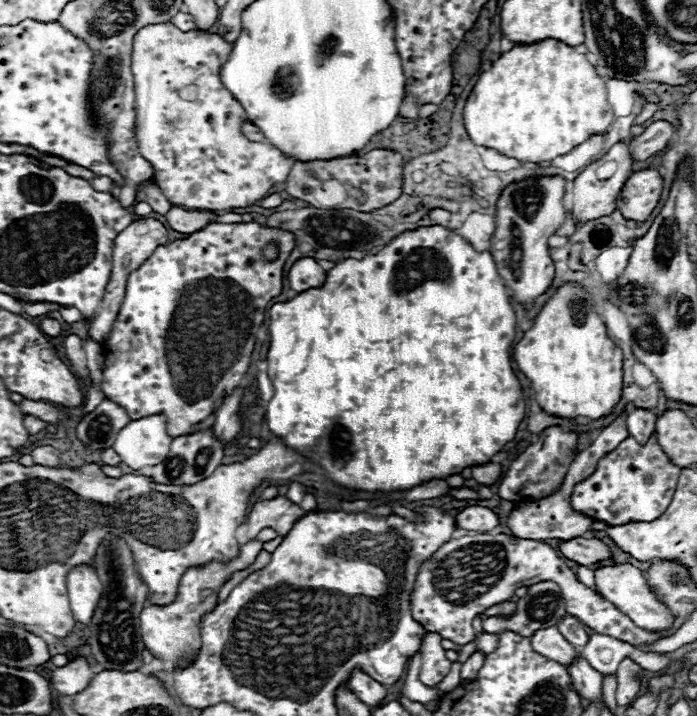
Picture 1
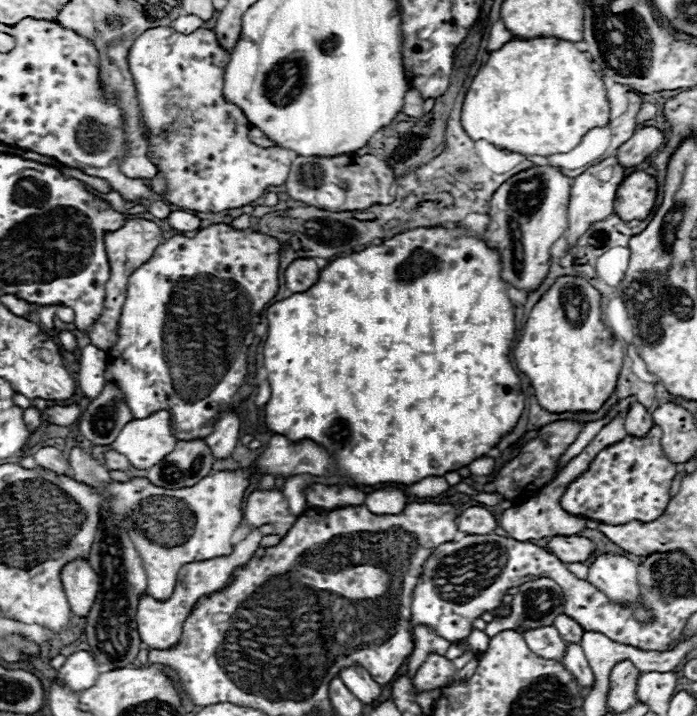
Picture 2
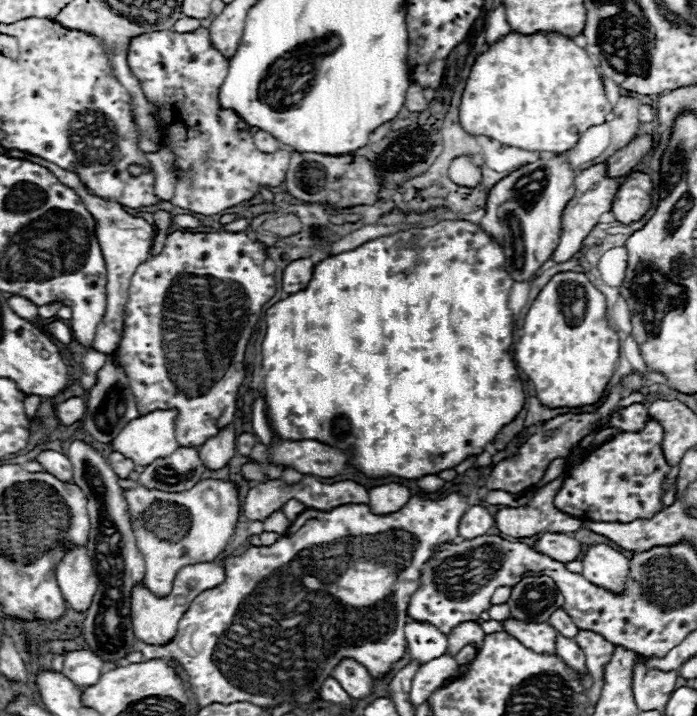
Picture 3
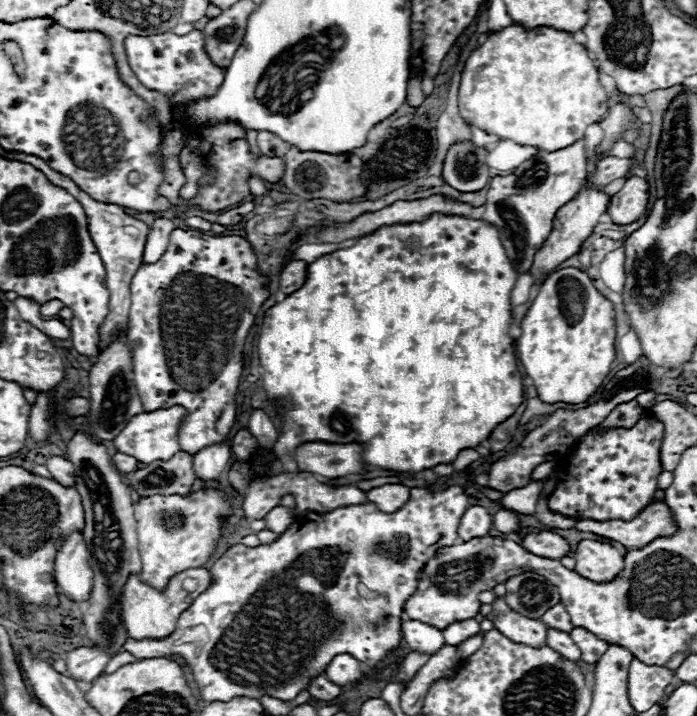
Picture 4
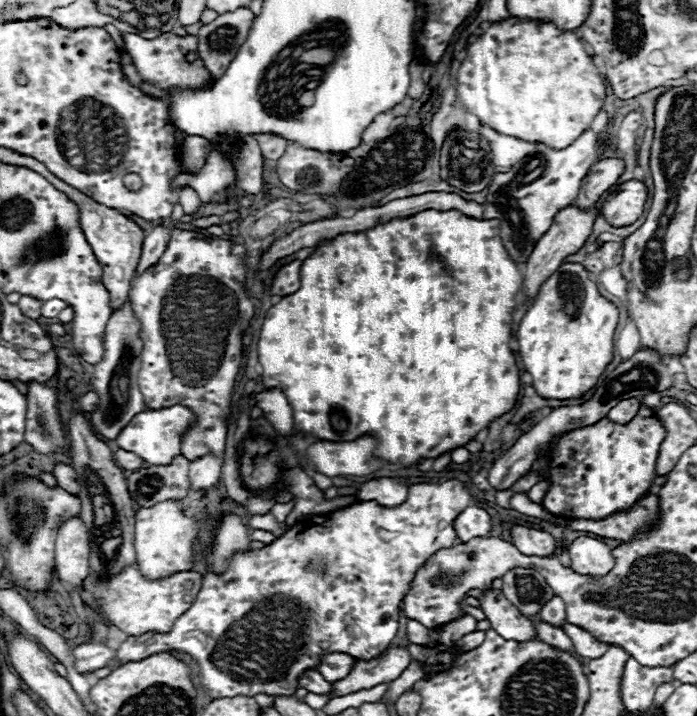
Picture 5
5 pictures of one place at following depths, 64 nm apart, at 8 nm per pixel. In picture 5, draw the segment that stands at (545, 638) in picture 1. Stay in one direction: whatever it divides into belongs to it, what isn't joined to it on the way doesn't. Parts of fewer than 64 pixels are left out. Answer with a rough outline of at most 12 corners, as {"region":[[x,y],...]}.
{"region":[[482,590],[478,602],[504,640],[536,638],[532,620],[500,590]]}

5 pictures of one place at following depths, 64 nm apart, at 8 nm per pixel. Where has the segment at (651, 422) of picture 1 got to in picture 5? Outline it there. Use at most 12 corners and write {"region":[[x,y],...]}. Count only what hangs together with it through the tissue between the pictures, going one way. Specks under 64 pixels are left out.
{"region":[[638,398],[620,400],[608,418],[628,424],[640,408]]}

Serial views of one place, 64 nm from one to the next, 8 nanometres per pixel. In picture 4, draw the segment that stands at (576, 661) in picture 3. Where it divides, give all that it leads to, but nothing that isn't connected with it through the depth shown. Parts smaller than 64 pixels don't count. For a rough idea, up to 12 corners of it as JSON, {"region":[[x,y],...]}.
{"region":[[554,628],[546,630],[546,644],[572,662],[580,650],[570,634]]}

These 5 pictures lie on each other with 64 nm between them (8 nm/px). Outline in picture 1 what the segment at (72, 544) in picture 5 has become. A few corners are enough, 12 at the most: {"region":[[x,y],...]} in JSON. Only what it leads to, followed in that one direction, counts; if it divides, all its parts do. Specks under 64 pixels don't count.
{"region":[[72,568],[66,590],[74,618],[88,624],[102,590],[96,570]]}

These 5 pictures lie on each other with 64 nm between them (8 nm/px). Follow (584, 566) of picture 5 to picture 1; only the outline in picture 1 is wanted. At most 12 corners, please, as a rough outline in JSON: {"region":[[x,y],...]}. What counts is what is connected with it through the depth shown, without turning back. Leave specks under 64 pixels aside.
{"region":[[600,564],[598,592],[646,630],[672,614],[632,564]]}

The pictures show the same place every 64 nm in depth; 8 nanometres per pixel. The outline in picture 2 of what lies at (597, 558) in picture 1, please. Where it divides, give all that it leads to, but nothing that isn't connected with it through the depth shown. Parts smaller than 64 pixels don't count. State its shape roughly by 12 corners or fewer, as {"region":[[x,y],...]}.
{"region":[[550,536],[546,550],[562,562],[586,562],[594,544],[580,536]]}

